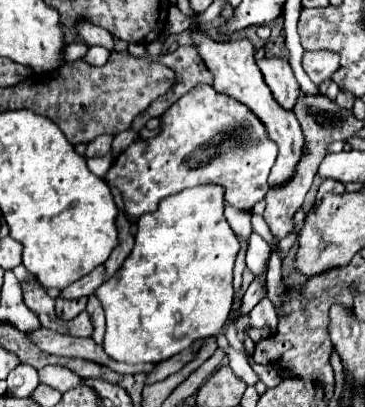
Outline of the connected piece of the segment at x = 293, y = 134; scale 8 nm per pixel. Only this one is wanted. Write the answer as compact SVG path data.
M193 31L193 41L195 41L195 47L199 49L199 55L203 57L203 61L207 61L207 67L211 67L211 73L215 77L215 83L213 83L215 91L221 95L233 97L235 101L247 105L249 111L265 125L267 137L277 143L279 155L277 155L277 161L275 161L271 175L269 175L269 187L277 189L279 185L285 185L287 181L291 181L291 177L295 175L297 163L301 159L301 149L303 149L301 125L299 125L295 113L287 113L271 97L267 83L263 81L263 75L255 63L253 45L249 43L249 39L239 39L239 41L231 41L231 43L217 43L217 41L211 41L203 31Z

